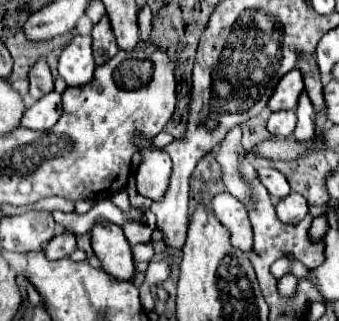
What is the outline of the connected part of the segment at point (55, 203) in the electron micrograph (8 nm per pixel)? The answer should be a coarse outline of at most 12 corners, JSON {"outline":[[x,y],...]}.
{"outline":[[50,197],[34,204],[35,210],[69,213],[75,203],[62,197]]}

